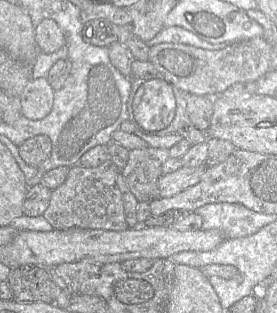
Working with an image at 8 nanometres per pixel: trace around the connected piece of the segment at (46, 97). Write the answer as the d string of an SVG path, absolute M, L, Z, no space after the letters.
M47 78L30 79L21 94L22 115L31 120L45 118L52 110L53 96Z

